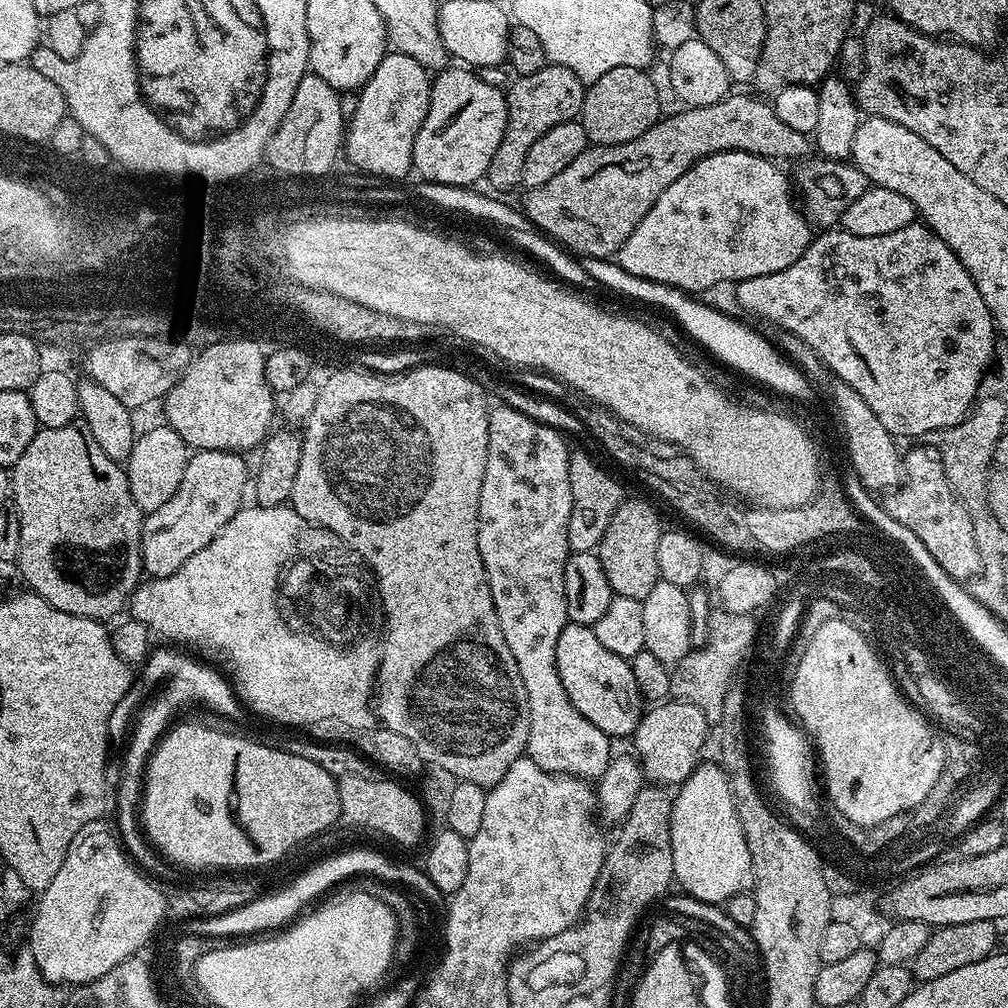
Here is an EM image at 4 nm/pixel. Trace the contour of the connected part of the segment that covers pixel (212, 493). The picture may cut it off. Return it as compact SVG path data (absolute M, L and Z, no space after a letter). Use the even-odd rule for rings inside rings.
M200 450L189 455L182 482L178 490L174 490L170 502L158 506L158 510L144 517L140 553L149 577L166 578L174 574L186 558L198 554L202 546L210 546L222 526L226 526L226 522L240 511L245 503L244 487L250 484L250 468L248 472L248 464L244 460L247 459L239 452L218 450Z

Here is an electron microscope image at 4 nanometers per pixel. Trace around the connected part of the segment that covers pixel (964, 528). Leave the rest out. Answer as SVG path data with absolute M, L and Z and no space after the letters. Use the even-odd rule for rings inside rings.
M912 448L905 451L902 456L902 483L898 490L892 490L883 497L882 505L889 516L895 522L900 522L906 526L907 530L912 530L918 538L922 540L926 550L926 556L935 567L946 570L950 578L958 581L975 581L981 573L980 560L978 556L978 542L974 538L974 526L970 514L964 508L956 491L952 489L952 484L948 480L948 475L944 472L944 464L940 460L939 451L932 448Z

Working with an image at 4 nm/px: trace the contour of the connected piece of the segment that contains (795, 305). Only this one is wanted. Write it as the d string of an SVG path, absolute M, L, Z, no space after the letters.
M923 222L902 226L902 230L894 230L894 234L882 234L874 238L851 236L849 232L843 230L821 231L813 235L810 246L806 246L802 258L798 258L794 266L780 268L778 274L766 274L762 278L741 280L735 285L734 291L742 311L749 312L760 320L769 320L774 326L773 329L796 334L807 345L812 346L823 361L825 369L835 379L854 386L854 390L858 390L858 394L866 398L866 406L870 406L870 410L878 414L878 422L882 422L882 426L886 426L891 436L897 438L924 436L927 432L936 434L943 429L962 423L980 391L980 383L984 381L994 360L992 351L996 348L998 333L995 324L992 323L992 315L986 302L982 302L982 294L978 294L978 286L974 286L966 266L958 262L954 250L950 250L950 246L946 246L946 242L942 242L942 238L935 236Z

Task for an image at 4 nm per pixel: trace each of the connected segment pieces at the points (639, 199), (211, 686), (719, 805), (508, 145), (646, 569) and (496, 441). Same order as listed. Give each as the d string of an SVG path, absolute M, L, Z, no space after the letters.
M729 94L710 106L685 107L680 110L684 112L665 115L630 142L585 148L562 174L554 174L550 182L523 193L527 223L577 257L612 258L634 234L638 222L646 218L650 206L662 198L662 190L678 182L702 158L719 152L749 152L777 162L811 157L813 137L786 126L764 100Z
M156 646L148 655L147 667L156 672L168 672L168 681L149 698L144 709L136 716L132 724L132 733L128 736L128 745L124 748L124 761L120 764L120 781L114 784L114 816L119 839L125 849L140 848L146 844L146 833L142 827L142 801L144 799L144 774L148 771L148 760L152 752L160 745L160 740L172 727L180 708L188 708L192 703L204 704L209 700L214 707L224 704L224 680L203 659L189 654L176 646Z
M701 762L675 789L670 814L672 875L694 900L723 905L734 894L751 889L752 859L736 813L728 774L719 763Z
M551 62L542 70L516 76L509 83L506 89L506 130L502 134L502 142L498 142L498 150L494 150L494 158L490 158L486 177L486 184L493 188L493 193L506 194L502 192L521 187L522 165L526 162L526 154L530 154L530 146L534 146L534 142L538 142L538 138L542 138L546 130L579 117L584 105L585 87L574 70Z
M621 500L614 518L610 518L610 526L606 526L606 534L602 534L598 549L602 570L606 570L606 578L615 595L643 602L646 594L654 590L661 580L658 570L658 538L661 531L660 516L650 501Z
M497 403L495 406L489 407L488 410L488 445L486 446L486 474L482 474L482 494L478 502L478 550L482 554L482 562L486 570L486 578L490 582L490 594L494 598L494 610L498 614L498 626L502 626L502 638L506 638L506 646L510 646L510 654L514 654L514 663L518 665L518 674L522 674L522 686L526 686L526 698L530 702L530 738L528 739L528 751L526 753L535 764L542 766L542 770L547 772L554 772L563 774L565 776L577 776L579 780L587 780L589 782L595 781L606 770L606 766L613 758L614 744L613 737L607 736L602 730L598 730L598 726L594 726L594 722L586 722L586 718L582 718L582 714L578 714L578 709L574 707L574 702L570 702L570 694L566 694L566 686L562 686L562 678L558 678L558 662L556 661L556 647L558 646L558 634L562 634L562 630L570 623L568 619L568 611L566 610L566 562L570 555L568 550L568 527L570 526L570 510L572 509L572 495L570 494L570 466L568 465L568 458L570 455L570 448L564 445L565 437L559 431L546 425L541 421L535 421L534 418L528 417L526 414L517 409L512 408L505 403Z

